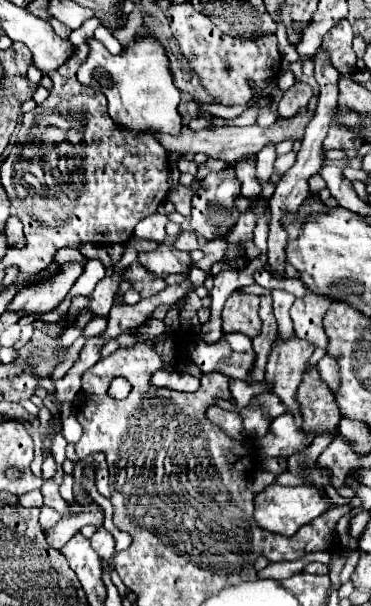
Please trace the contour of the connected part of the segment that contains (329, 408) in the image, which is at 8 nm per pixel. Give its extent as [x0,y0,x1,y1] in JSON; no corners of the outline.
[298,364,338,434]

